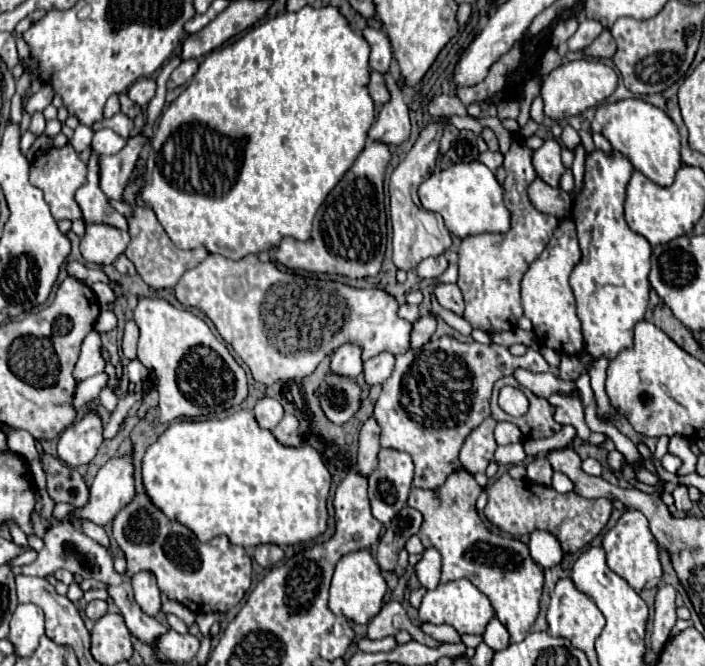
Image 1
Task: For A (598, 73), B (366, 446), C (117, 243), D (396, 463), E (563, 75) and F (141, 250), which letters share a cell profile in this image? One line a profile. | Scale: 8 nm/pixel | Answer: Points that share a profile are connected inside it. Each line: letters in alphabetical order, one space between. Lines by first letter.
A E
B
C
D
F

